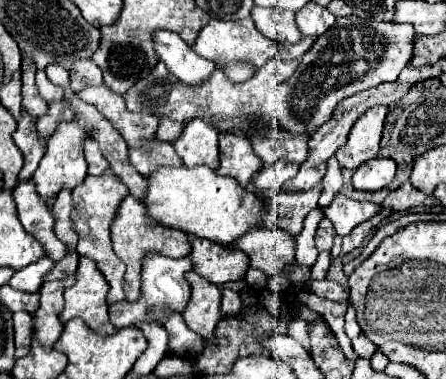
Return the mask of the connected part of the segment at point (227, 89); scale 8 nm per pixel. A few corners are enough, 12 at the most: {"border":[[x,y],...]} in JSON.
{"border":[[271,59],[245,83],[215,69],[185,85],[165,63],[125,93],[129,111],[243,127],[299,59]]}

